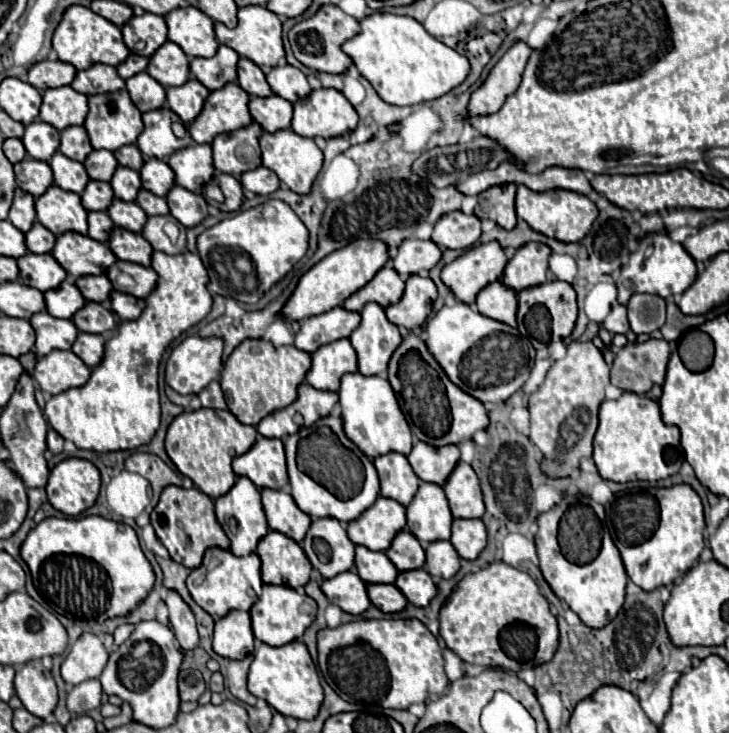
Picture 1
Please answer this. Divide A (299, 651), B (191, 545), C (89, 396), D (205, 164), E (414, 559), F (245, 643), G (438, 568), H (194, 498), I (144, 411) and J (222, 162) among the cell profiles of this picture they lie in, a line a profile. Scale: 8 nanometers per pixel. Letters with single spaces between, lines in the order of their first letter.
A
B H
C I
D
E
F
G
J

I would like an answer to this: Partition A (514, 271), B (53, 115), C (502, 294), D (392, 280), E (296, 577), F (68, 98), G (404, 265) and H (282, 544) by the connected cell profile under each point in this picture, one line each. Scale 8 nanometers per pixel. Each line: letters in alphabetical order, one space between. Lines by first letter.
A
B F
C
D
E H
G

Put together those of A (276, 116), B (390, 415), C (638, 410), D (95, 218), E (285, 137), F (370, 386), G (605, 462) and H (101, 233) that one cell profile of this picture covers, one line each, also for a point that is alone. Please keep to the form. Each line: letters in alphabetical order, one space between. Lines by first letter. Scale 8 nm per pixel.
A
B F
C G
D H
E

